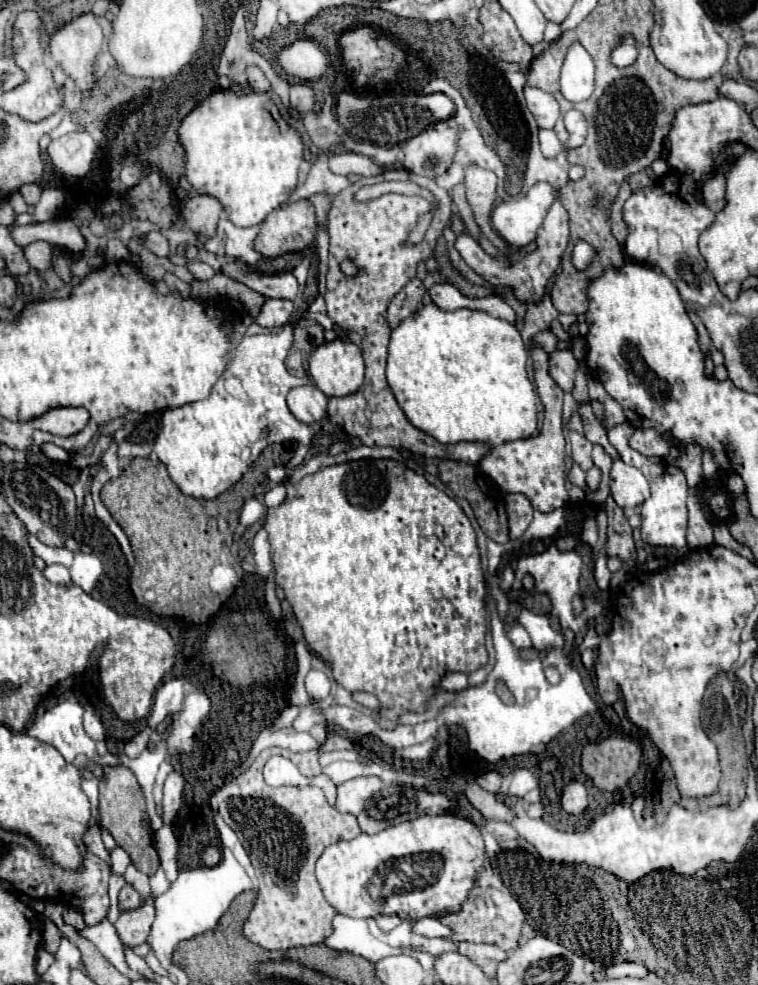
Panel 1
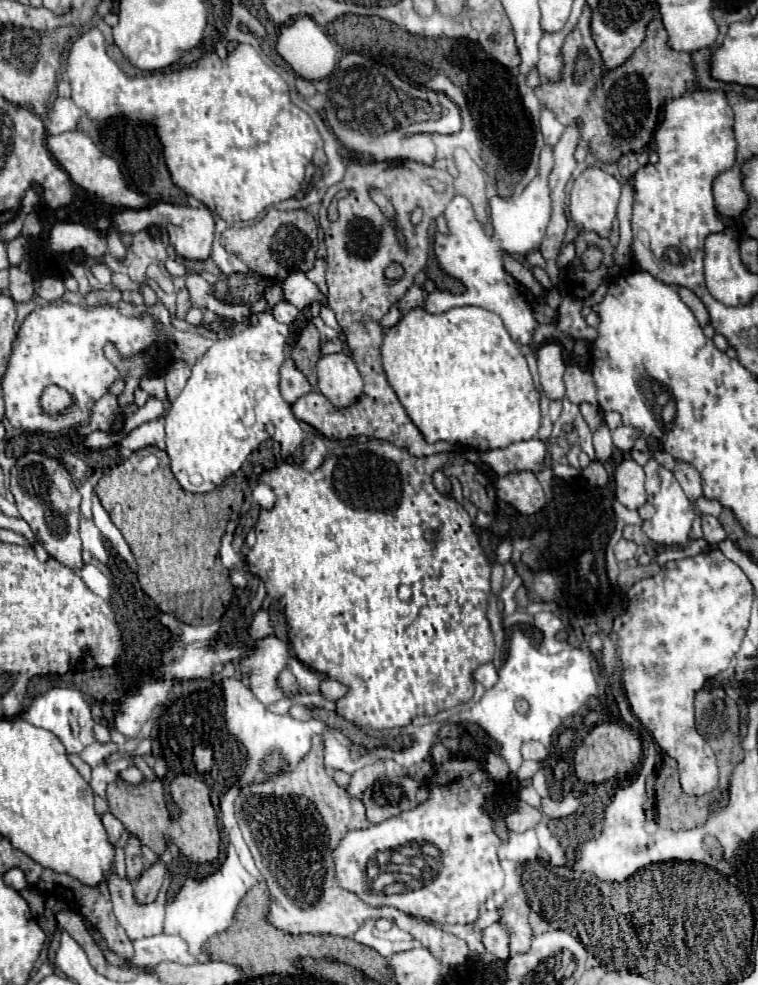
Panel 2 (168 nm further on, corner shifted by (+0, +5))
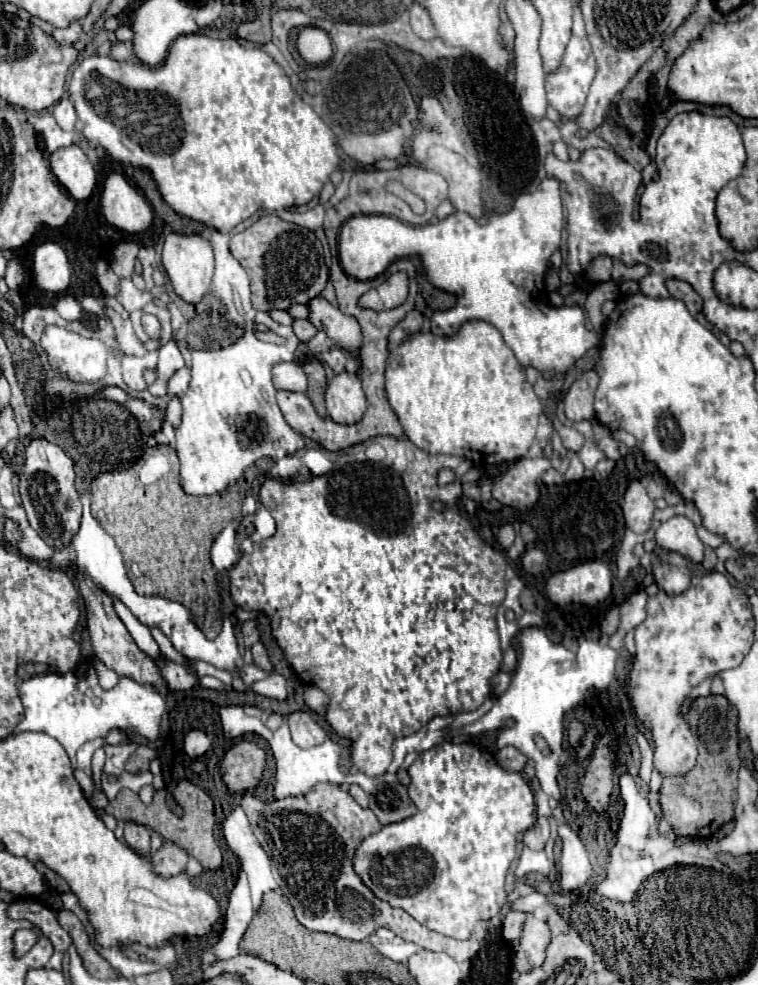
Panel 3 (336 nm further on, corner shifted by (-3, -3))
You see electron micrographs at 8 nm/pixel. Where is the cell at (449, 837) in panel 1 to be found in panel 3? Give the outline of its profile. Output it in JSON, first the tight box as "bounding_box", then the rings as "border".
{"bounding_box":[355,742,535,940],"border":[[[441,742],[425,752],[421,752],[415,762],[409,766],[409,776],[411,776],[411,784],[409,784],[409,796],[417,806],[417,814],[397,822],[395,826],[383,826],[377,834],[371,834],[369,838],[363,840],[363,844],[357,848],[355,854],[355,872],[361,876],[361,880],[375,892],[375,896],[379,896],[381,900],[389,902],[391,906],[403,908],[407,914],[411,914],[417,922],[421,922],[423,926],[427,926],[433,932],[439,932],[443,936],[451,936],[455,940],[467,940],[471,938],[471,932],[475,928],[475,924],[479,920],[485,920],[489,916],[489,912],[497,912],[503,904],[505,904],[505,876],[509,870],[509,864],[515,858],[515,844],[517,844],[517,836],[527,832],[533,822],[535,822],[535,800],[533,800],[533,792],[527,784],[527,780],[521,776],[521,772],[507,772],[503,770],[497,760],[489,754],[482,751],[473,744],[453,744],[453,742]]]}

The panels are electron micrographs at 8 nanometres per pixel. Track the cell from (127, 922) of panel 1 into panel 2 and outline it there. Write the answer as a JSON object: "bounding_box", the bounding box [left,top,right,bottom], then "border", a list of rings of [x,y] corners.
{"bounding_box":[134,862,166,904],"border":[[[156,862],[144,870],[138,882],[134,882],[134,898],[138,900],[138,904],[150,904],[156,900],[160,886],[162,886],[164,872],[166,872],[166,866]]]}

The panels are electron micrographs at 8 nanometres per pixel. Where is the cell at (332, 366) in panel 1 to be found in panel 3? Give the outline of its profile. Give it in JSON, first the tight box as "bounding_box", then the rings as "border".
{"bounding_box":[325,372,367,426],"border":[[[347,372],[337,374],[327,386],[325,404],[327,404],[327,414],[331,416],[333,422],[349,426],[357,424],[367,410],[367,400],[361,388],[361,380]]]}

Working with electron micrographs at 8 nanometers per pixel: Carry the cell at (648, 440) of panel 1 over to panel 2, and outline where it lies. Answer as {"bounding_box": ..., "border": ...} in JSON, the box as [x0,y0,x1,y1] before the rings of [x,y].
{"bounding_box":[612,426,642,452],"border":[[[620,426],[620,428],[616,428],[616,430],[612,432],[612,442],[614,442],[616,448],[628,452],[628,450],[632,450],[636,438],[640,438],[640,436],[642,436],[640,430],[636,430],[636,428],[632,428],[632,426]]]}

